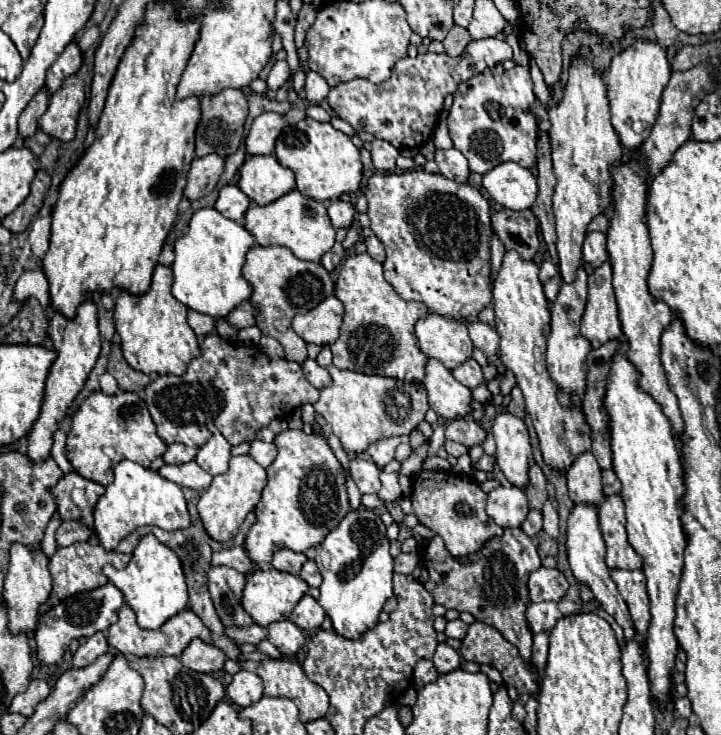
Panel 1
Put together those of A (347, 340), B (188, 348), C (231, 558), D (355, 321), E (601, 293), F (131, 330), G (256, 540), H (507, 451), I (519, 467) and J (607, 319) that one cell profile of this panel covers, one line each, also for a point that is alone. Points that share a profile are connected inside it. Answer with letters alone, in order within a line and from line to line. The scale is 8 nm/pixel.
A D
B F
C
E J
G
H I

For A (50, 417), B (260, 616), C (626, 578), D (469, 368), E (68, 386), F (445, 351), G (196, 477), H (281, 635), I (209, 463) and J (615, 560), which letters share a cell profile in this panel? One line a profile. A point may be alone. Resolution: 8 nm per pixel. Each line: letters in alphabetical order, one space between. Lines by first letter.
A E
B
C
D
F
G
H
I
J

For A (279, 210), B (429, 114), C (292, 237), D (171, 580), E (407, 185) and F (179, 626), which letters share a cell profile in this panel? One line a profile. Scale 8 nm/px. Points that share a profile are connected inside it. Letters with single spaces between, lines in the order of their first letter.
A C
B
D
E
F

